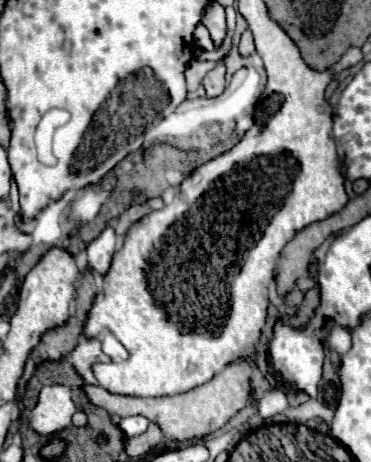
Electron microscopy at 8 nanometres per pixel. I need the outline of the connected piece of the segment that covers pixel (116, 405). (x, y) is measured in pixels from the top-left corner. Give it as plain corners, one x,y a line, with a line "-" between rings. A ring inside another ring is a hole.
239,358
233,360
223,372
213,376
207,384
193,388
191,392
179,394
179,396
163,396
163,398
133,398
133,396
117,396
107,392
101,386
85,386
85,392
89,400
107,412
115,412
121,418
123,416
133,416
141,414
149,422
157,422
163,434
169,440
183,442
191,438
203,438
213,430
219,430
221,426
227,424
231,416
235,416
241,408
247,406
251,398
251,372
255,370
255,362
251,358

